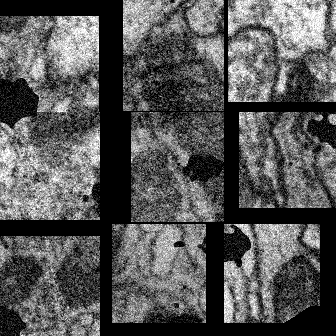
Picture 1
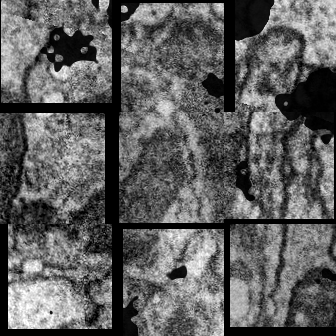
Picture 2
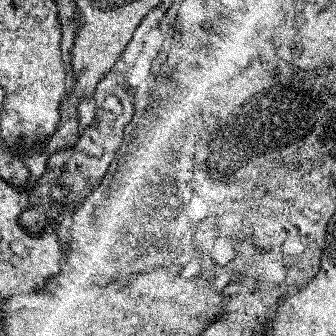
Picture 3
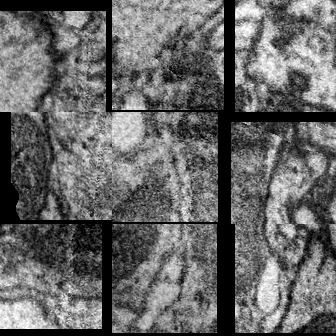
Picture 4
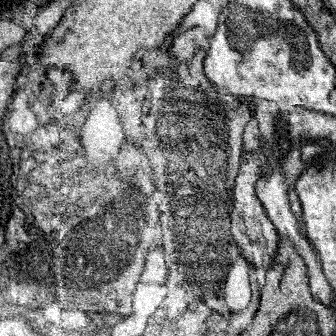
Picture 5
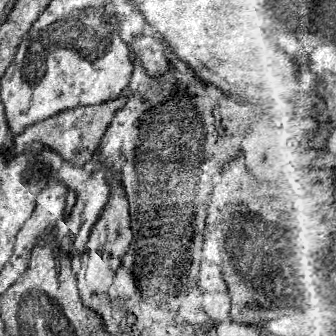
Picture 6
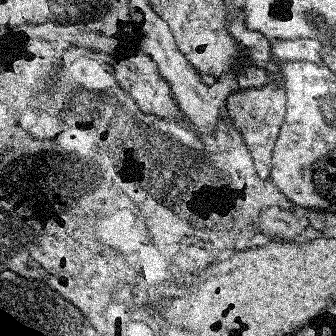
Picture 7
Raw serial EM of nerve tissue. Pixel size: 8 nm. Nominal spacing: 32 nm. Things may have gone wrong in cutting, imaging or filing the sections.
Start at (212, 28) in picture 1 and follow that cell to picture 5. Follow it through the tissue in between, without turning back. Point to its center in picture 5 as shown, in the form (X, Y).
(187, 43)

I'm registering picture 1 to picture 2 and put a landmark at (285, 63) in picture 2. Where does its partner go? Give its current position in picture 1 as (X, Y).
(259, 65)

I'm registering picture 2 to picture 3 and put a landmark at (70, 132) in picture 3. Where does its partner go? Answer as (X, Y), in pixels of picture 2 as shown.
(294, 148)

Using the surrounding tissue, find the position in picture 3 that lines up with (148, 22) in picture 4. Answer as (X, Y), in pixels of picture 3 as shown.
(161, 299)

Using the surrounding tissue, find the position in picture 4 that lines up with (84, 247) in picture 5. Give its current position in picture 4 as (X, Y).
(96, 239)

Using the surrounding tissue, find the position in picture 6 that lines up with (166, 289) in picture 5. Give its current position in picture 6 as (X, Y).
(195, 294)

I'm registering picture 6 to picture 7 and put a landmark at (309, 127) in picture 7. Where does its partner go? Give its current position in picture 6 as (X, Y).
(60, 85)

